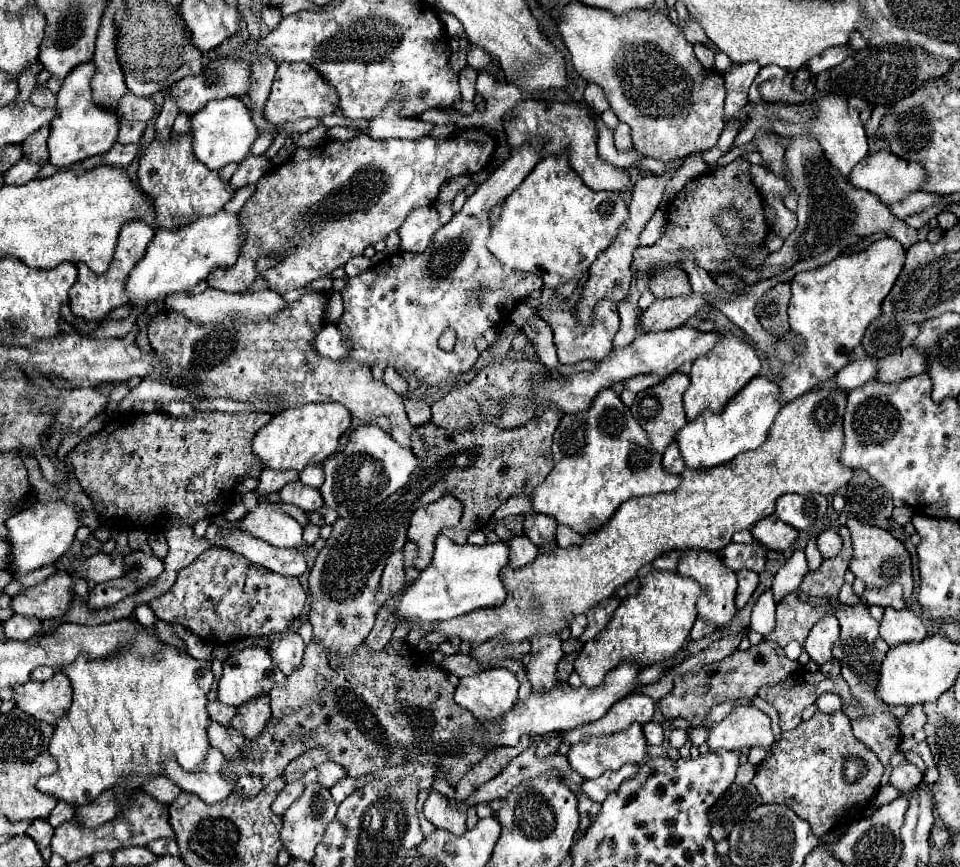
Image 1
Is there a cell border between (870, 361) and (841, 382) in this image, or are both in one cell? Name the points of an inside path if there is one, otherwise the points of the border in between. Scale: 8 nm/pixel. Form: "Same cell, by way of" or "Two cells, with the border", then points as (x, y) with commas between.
Same cell, by way of (859, 378)

